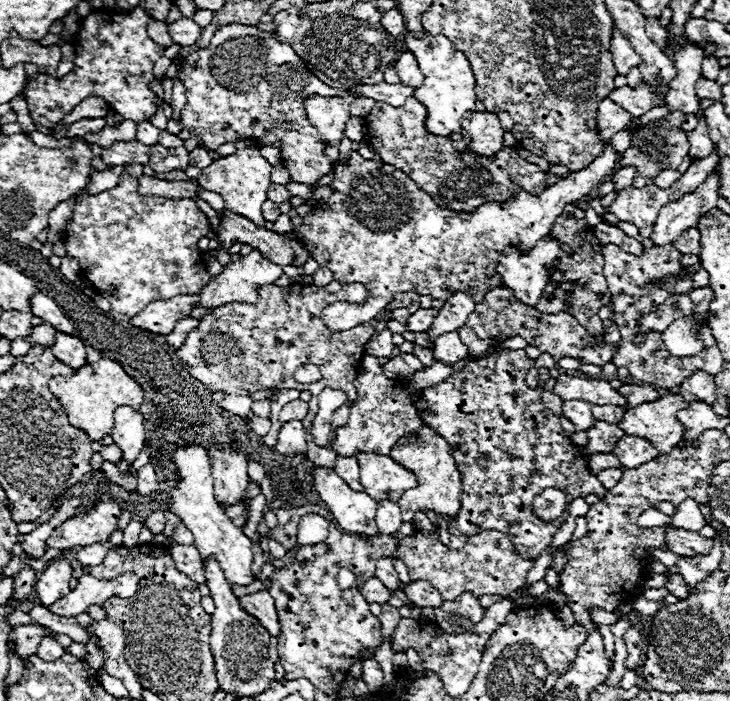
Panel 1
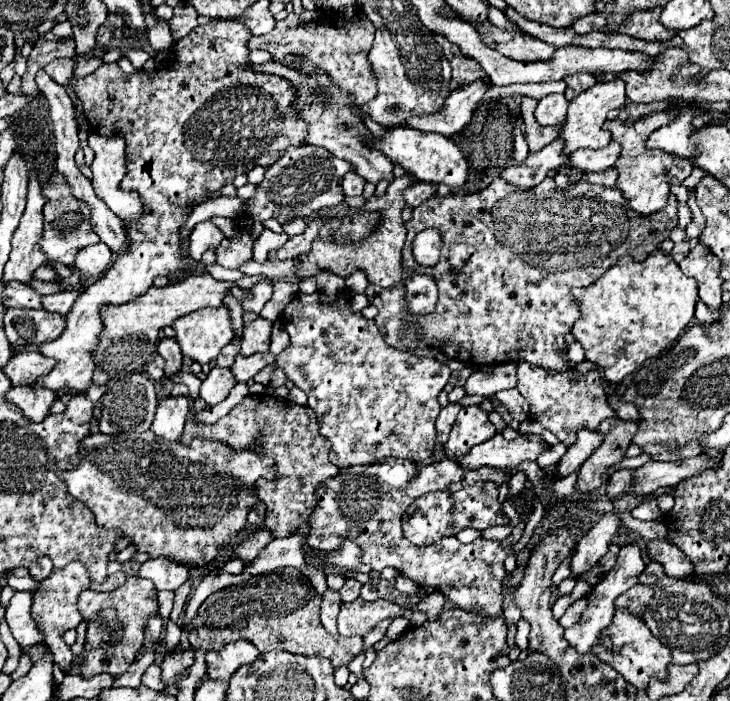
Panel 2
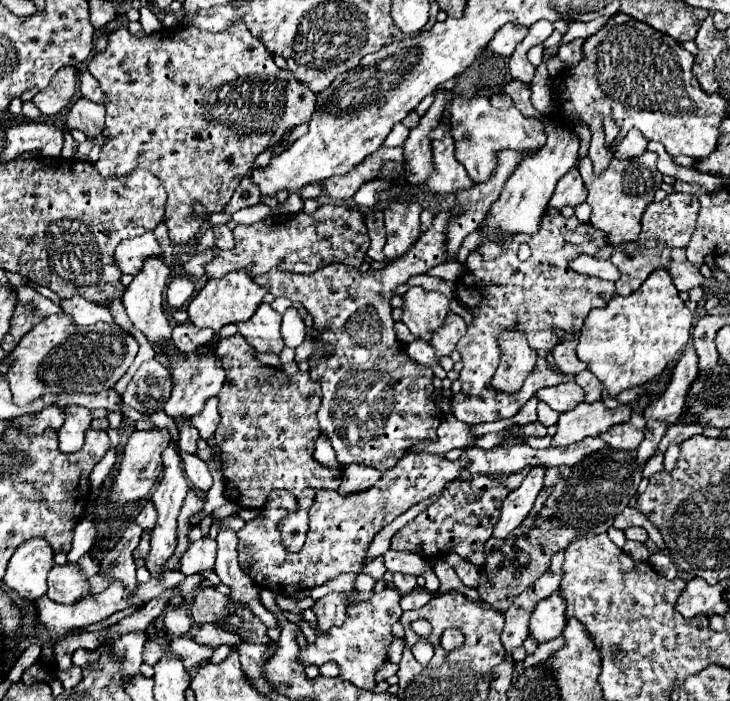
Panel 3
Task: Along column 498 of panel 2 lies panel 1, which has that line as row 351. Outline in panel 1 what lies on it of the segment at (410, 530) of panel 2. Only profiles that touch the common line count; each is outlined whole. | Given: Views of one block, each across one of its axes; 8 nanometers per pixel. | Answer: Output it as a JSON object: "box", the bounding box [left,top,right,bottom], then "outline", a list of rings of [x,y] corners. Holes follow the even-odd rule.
{"box":[422,350,608,560],"outline":[[[502,350],[500,354],[492,354],[476,362],[470,362],[464,370],[456,370],[440,384],[422,390],[422,396],[428,402],[428,414],[422,416],[422,420],[430,428],[436,428],[436,432],[440,432],[440,436],[444,436],[448,444],[452,444],[452,458],[456,460],[456,468],[464,484],[464,492],[460,494],[460,512],[452,522],[448,522],[448,532],[454,536],[474,536],[482,530],[500,530],[512,536],[512,542],[516,544],[520,556],[536,560],[542,554],[542,550],[550,544],[556,532],[556,524],[542,522],[534,514],[534,496],[538,496],[546,488],[560,488],[570,504],[574,498],[588,494],[604,498],[608,490],[600,484],[596,474],[588,470],[584,454],[564,432],[558,416],[544,408],[544,388],[528,388],[524,384],[526,372],[532,366],[534,360],[528,358],[524,350]]]}

